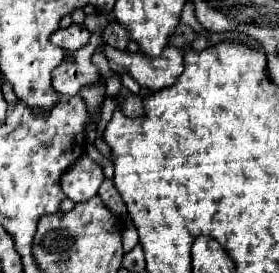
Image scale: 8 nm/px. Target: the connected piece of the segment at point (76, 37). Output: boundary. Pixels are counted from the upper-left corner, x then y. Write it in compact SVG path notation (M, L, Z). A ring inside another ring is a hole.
M71 24L69 28L59 28L55 34L51 34L51 44L63 48L63 50L79 50L89 42L89 30L83 24Z

